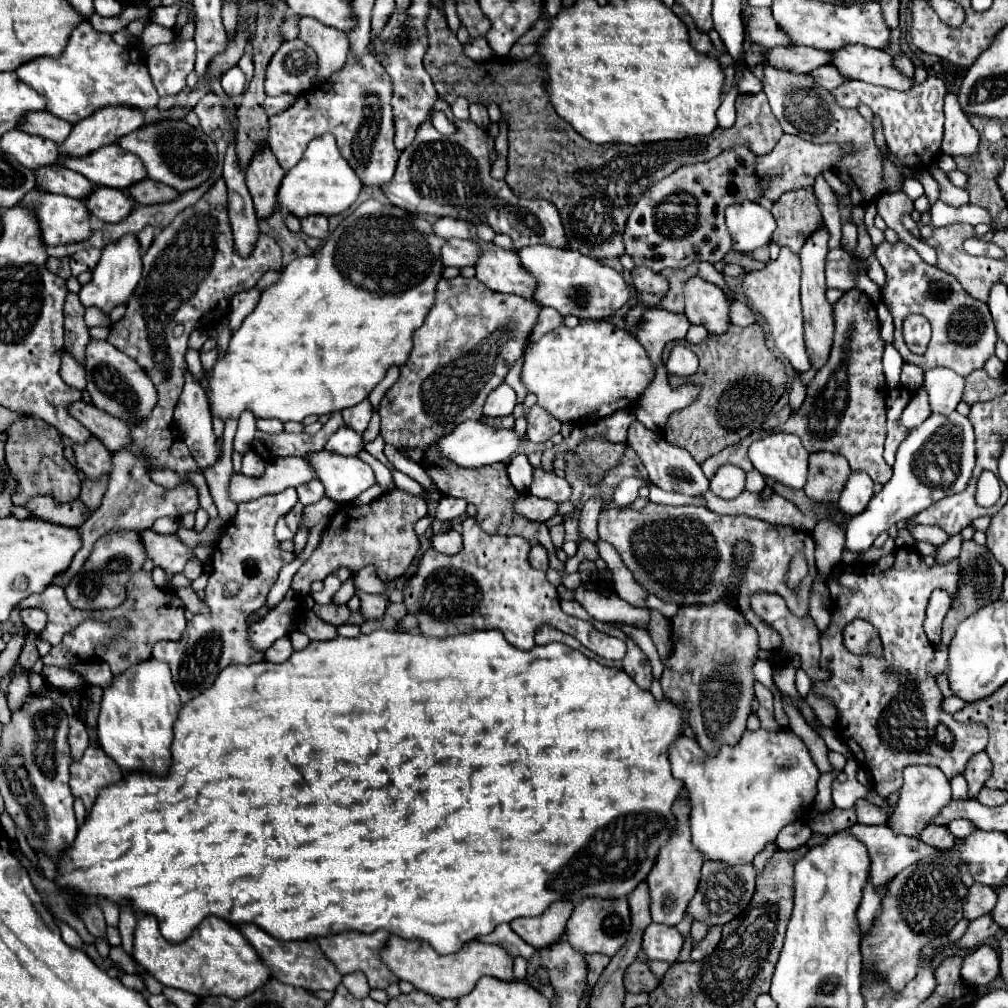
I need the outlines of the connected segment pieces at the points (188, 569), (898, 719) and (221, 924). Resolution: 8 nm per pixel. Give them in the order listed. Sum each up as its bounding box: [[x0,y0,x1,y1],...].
[[183,556,203,580],[813,548,989,798],[133,916,269,1000]]

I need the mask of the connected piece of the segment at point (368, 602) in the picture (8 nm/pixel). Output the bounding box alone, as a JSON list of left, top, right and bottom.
[357,590,389,620]

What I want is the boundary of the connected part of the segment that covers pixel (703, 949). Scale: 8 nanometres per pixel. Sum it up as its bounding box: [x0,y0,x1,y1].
[691,928,721,962]

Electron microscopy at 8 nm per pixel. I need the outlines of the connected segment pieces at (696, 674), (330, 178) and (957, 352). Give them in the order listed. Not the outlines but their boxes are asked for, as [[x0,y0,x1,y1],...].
[[661,598,759,754],[277,134,361,218],[875,242,999,376]]

